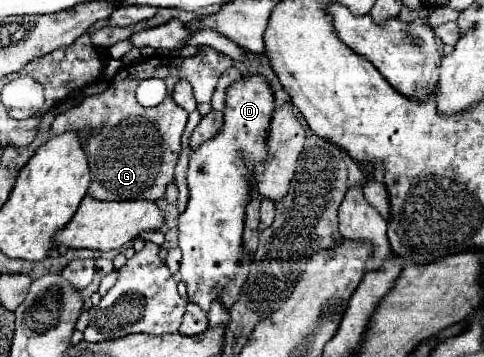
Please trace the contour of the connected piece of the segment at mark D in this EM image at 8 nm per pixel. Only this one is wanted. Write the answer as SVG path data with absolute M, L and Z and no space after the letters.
M250 75L238 81L228 89L226 109L224 109L224 125L218 135L206 141L190 159L188 167L188 189L190 199L186 211L180 215L178 221L178 235L180 235L180 249L182 249L182 263L180 275L188 287L188 299L200 305L204 311L210 309L214 301L220 301L224 309L232 309L240 297L240 289L248 279L248 269L252 263L252 253L244 253L242 245L242 229L244 229L244 211L246 203L250 201L250 187L254 183L254 167L262 159L266 159L266 135L268 123L274 113L274 95L268 81L260 75Z

